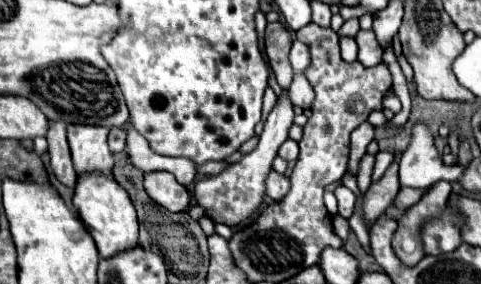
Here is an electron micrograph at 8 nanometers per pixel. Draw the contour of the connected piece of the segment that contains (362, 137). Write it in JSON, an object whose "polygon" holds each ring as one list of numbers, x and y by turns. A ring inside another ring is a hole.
{"polygon":[[363,122,359,128,351,134,351,156,349,156,349,170,357,174,357,162,367,150,367,144,373,140,373,126,369,122]]}

